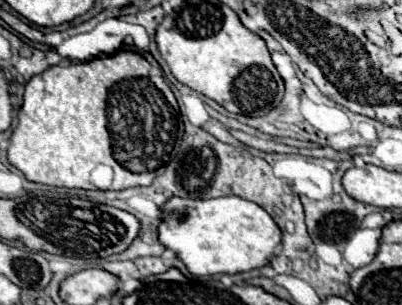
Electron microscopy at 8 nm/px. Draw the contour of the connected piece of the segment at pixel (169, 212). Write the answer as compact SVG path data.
M239 196L213 200L171 198L163 206L159 242L177 252L193 276L239 274L267 266L273 260L275 250L281 246L281 240L283 232L269 212Z

